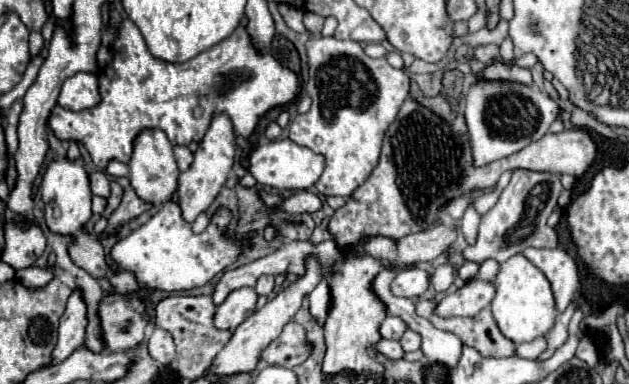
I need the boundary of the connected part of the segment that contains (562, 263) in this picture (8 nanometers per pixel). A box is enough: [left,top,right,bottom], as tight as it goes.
[523,248,579,312]

